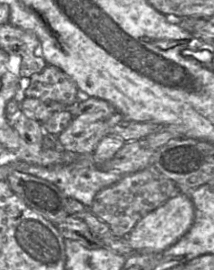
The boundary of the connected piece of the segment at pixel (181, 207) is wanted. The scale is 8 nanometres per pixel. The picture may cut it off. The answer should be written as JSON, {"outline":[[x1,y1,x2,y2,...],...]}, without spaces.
{"outline":[[177,192,137,222,127,235,128,242,135,253,161,252,190,229,194,217,191,199]]}

